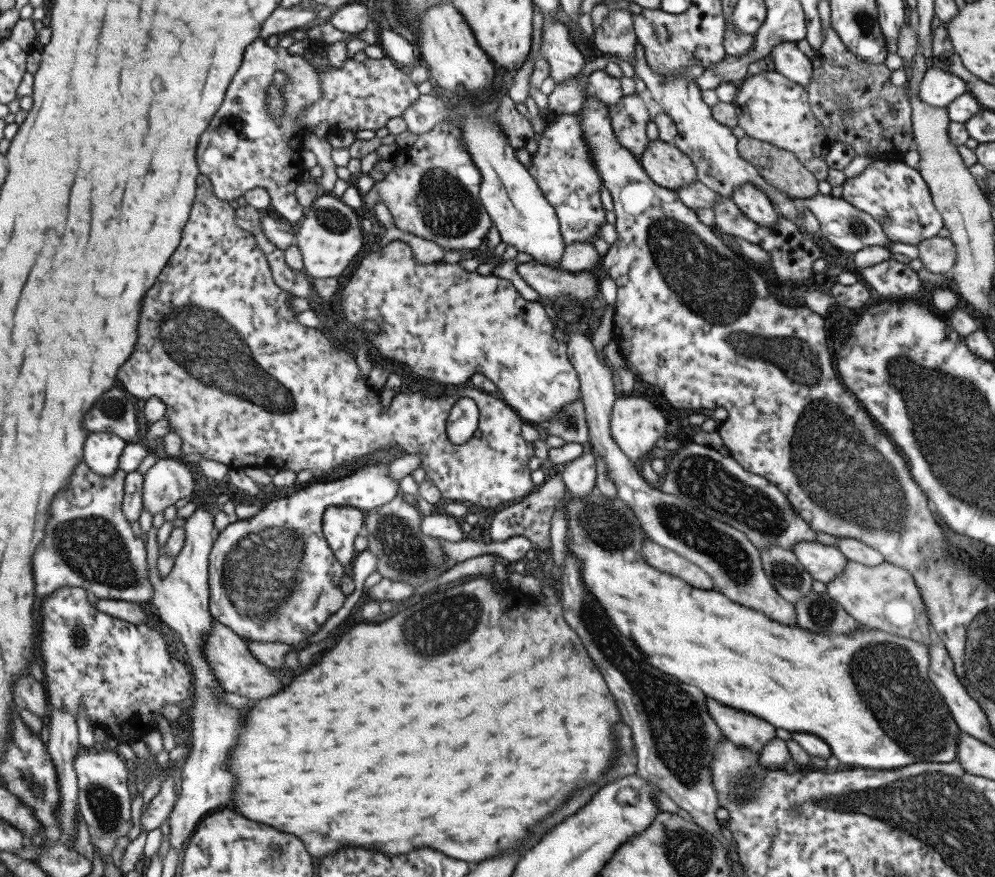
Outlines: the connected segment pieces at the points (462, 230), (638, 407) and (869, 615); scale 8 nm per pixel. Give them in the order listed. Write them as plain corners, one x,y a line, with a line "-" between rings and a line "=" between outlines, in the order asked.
448,121
436,125
429,132
420,134
415,144
399,151
393,169
380,182
374,183
367,194
362,194
364,209
373,210
376,199
381,200
390,210
394,224
400,231
433,240
446,250
460,251
463,248
474,250
482,246
494,223
479,199
481,172
470,160
466,148
462,148
460,136
460,130
=
628,395
615,400
610,415
610,432
614,442
636,467
640,468
642,458
649,455
652,448
655,448
666,438
666,427
666,416
659,411
659,407
644,397
=
847,561
842,575
828,583
826,588
828,596
840,603
861,626
909,638
928,646
935,640
935,635
930,631
927,607
920,598
914,578
904,568
886,561
874,567

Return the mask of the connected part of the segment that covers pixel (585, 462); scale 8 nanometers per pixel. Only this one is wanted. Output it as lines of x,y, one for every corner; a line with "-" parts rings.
592,452
582,453
576,460
565,464
560,477
567,486
568,492
574,497
582,498
589,495
595,486
597,468

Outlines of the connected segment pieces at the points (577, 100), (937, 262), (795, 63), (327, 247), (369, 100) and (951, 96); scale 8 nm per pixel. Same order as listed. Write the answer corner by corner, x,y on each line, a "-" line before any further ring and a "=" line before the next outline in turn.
568,80
557,84
548,98
548,109
553,115
574,114
586,103
585,85
580,80
=
932,237
917,245
923,267
936,274
950,275
957,259
955,244
948,238
=
783,42
771,50
775,71
790,81
797,82
806,88
812,78
814,63
802,53
794,42
=
332,194
322,195
306,208
296,234
302,253
303,272
311,279
338,278
358,256
362,248
363,230
360,213
=
311,41
310,47
302,54
308,59
320,78
322,99
306,107
302,119
298,119
298,128
301,133
312,133
321,123
325,122
330,128
330,133
359,132
362,130
377,131
386,127
388,120
402,117
402,114
416,102
420,94
417,86
411,83
407,70
401,68
389,57
381,59
366,59
356,62
352,57
345,60
341,69
330,65
326,73
319,72
321,58
327,58
327,47
320,41
=
928,68
920,84
918,98
932,108
947,108
950,102
968,92
967,82
951,72

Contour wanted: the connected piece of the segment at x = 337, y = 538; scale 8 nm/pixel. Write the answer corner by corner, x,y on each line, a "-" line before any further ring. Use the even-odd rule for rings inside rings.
329,506
323,512
322,530
336,560
346,567
356,560
356,537
362,534
365,512
353,506

